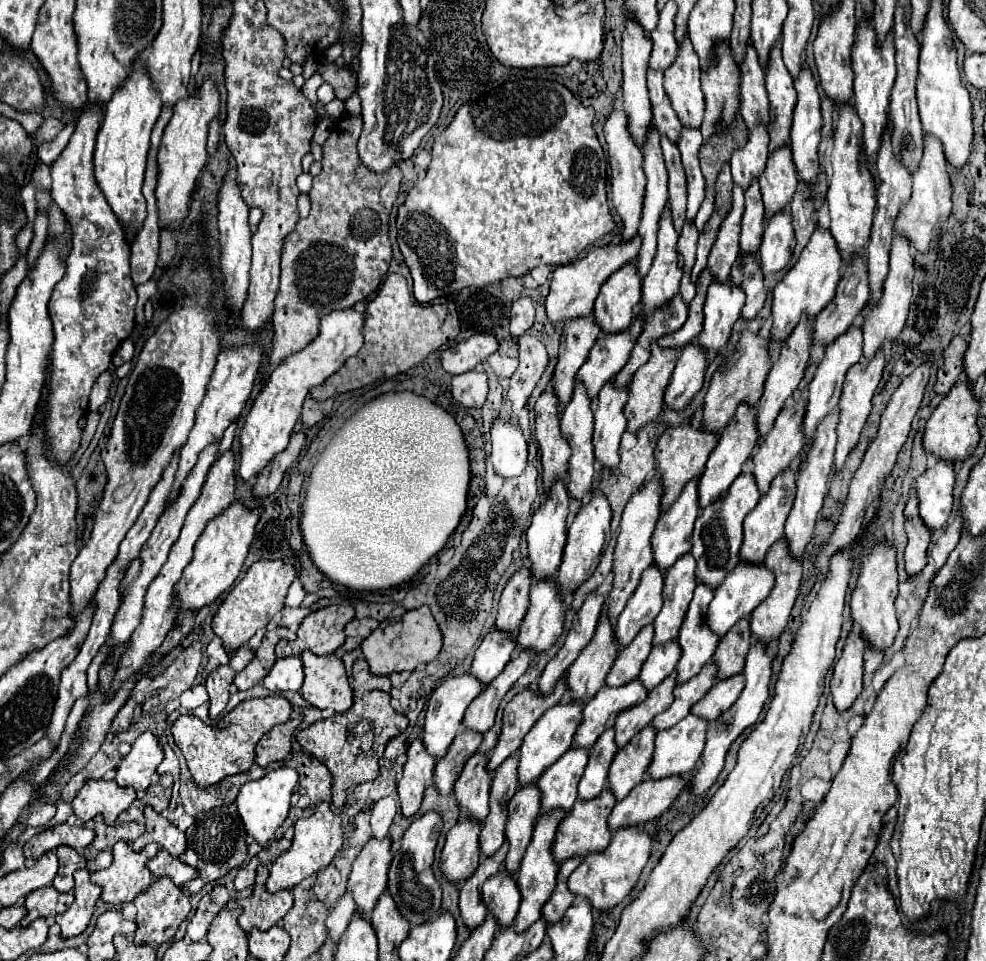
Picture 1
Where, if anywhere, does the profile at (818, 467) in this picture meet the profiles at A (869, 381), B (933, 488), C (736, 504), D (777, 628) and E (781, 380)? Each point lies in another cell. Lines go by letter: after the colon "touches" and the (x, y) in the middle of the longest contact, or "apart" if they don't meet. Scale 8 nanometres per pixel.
A: touches (836, 440)
B: apart
C: apart
D: touches (789, 552)
E: apart

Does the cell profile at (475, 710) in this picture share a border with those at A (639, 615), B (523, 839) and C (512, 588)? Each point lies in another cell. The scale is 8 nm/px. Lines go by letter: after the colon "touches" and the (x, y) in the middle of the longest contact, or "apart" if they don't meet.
A: apart
B: apart
C: apart

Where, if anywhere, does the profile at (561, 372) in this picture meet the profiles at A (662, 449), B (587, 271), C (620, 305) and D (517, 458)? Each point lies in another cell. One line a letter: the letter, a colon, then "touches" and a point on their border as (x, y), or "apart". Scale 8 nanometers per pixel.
A: apart
B: touches (577, 318)
C: touches (596, 323)
D: apart

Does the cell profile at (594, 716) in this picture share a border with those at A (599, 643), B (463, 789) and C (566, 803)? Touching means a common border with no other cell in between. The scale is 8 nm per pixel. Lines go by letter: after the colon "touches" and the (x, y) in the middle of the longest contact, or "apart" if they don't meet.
A: touches (594, 694)
B: apart
C: touches (580, 748)

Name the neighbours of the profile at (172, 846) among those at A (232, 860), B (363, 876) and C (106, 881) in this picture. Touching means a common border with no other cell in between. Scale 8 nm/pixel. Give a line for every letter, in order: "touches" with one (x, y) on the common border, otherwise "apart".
A: touches (186, 844)
B: apart
C: touches (144, 846)

